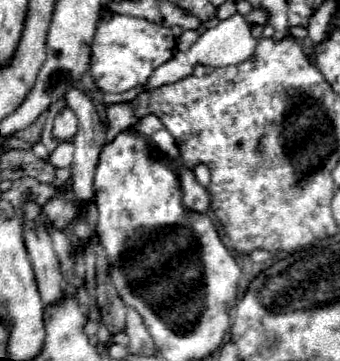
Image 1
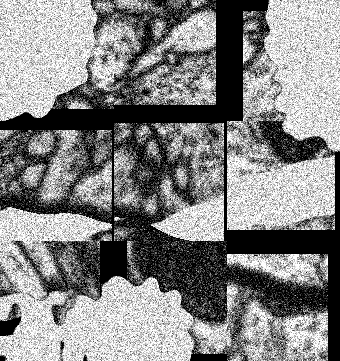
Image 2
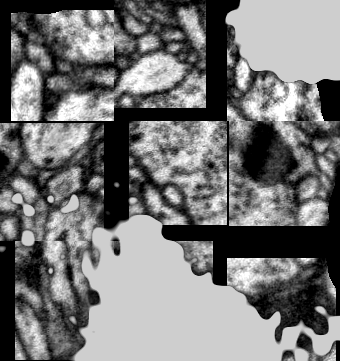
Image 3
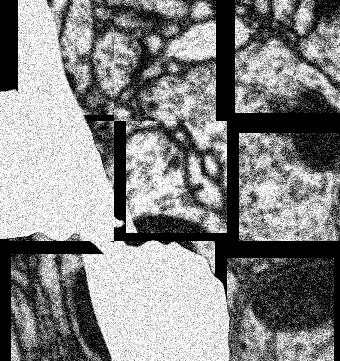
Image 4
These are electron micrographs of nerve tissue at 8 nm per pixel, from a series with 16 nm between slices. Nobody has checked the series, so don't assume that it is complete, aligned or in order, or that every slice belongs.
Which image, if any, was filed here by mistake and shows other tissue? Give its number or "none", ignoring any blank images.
none

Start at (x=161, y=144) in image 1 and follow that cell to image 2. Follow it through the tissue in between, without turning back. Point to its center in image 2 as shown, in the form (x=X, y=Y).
(x=152, y=149)

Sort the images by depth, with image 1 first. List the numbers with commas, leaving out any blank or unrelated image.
1, 2, 3, 4

